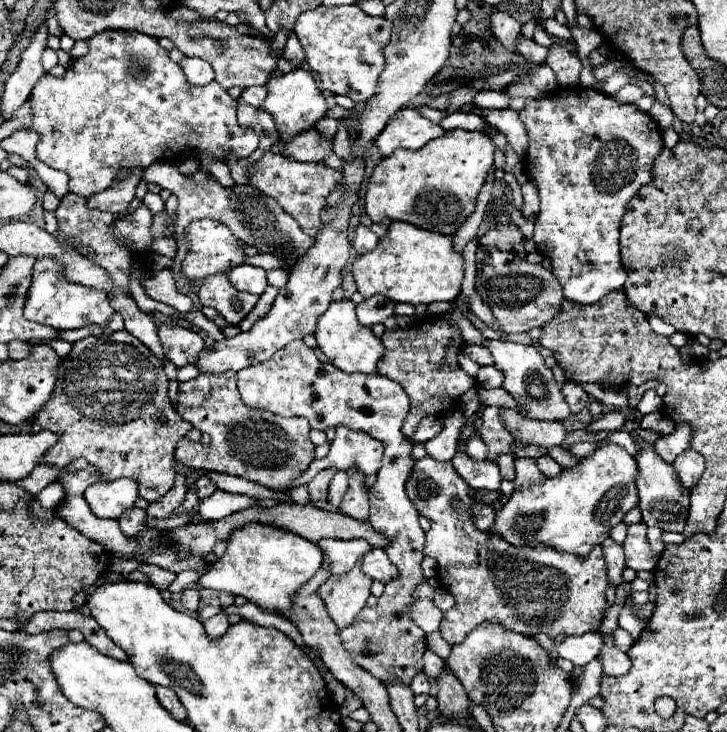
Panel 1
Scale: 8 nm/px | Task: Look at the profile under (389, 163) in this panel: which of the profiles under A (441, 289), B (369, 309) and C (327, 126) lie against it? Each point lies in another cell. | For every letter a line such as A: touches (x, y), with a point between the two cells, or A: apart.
A: touches (422, 227)
B: apart
C: apart

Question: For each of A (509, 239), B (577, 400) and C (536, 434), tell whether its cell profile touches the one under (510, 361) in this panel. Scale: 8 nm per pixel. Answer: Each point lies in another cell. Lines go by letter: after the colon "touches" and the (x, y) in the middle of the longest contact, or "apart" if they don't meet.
A: apart
B: touches (565, 400)
C: touches (543, 420)

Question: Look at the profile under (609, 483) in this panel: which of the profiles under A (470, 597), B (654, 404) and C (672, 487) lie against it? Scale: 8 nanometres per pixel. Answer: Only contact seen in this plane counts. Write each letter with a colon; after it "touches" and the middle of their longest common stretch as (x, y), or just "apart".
A: touches (543, 543)
B: apart
C: touches (635, 481)

